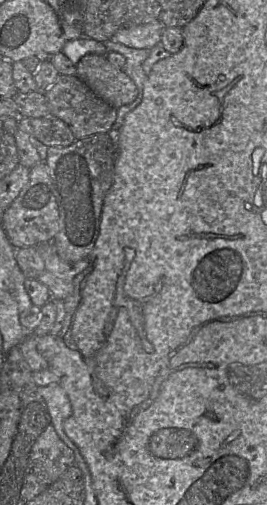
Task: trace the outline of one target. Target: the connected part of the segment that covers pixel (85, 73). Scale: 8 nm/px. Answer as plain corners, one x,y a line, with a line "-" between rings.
89,53
75,65
76,75
99,98
119,108
136,98
136,86
122,70
112,65
106,56

